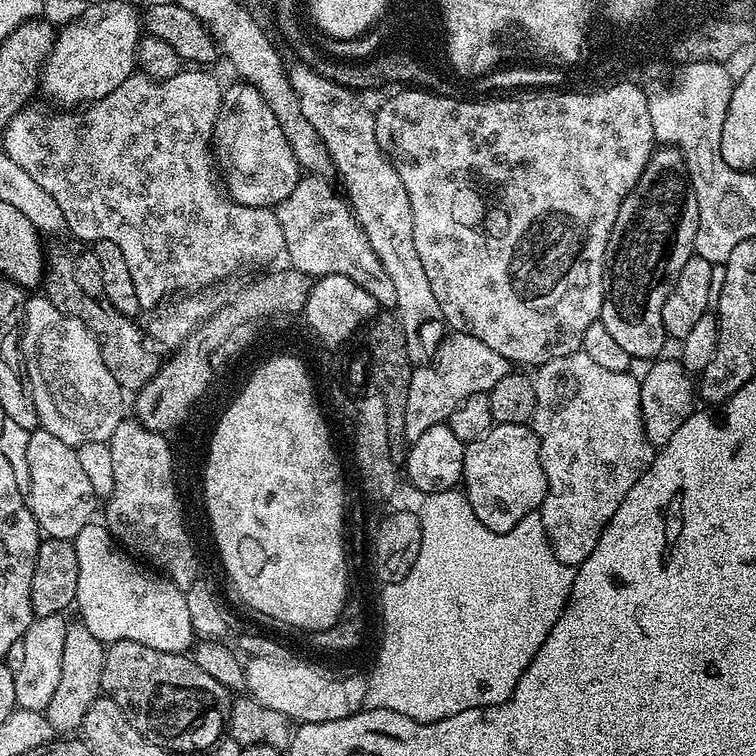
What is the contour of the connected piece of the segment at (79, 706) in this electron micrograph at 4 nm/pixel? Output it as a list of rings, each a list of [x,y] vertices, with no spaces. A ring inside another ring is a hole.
[[[81,622],[69,623],[66,630],[66,647],[62,650],[62,674],[58,678],[58,687],[50,697],[47,718],[53,733],[72,734],[83,729],[86,710],[102,695],[102,666],[106,644],[96,638]]]

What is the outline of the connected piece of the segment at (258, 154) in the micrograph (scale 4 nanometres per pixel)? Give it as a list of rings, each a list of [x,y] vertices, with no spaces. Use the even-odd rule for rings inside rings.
[[[243,82],[235,83],[224,88],[224,103],[220,106],[220,117],[216,119],[212,135],[212,151],[222,173],[222,184],[232,200],[242,206],[275,209],[277,204],[290,198],[290,190],[298,186],[302,169],[278,118],[274,116],[274,110],[270,110],[270,106],[266,104],[266,98],[262,98],[262,94],[258,94],[254,86]]]

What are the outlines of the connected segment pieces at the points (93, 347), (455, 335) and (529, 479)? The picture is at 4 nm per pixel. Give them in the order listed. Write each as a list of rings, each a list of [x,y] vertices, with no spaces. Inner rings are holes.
[[[29,295],[24,301],[20,349],[40,427],[50,430],[50,434],[74,449],[90,442],[111,440],[114,430],[118,430],[120,421],[125,419],[126,396],[106,368],[99,343],[87,326],[58,310],[46,295]]]
[[[449,331],[436,347],[434,359],[412,373],[406,398],[405,441],[422,438],[430,426],[447,422],[450,414],[454,414],[456,405],[474,394],[487,394],[491,388],[498,386],[498,382],[502,382],[502,378],[508,376],[509,371],[510,361],[490,350],[486,342],[478,342],[478,338],[465,332]]]
[[[497,424],[482,438],[478,438],[464,449],[464,475],[462,477],[462,491],[468,497],[470,506],[491,532],[509,532],[522,522],[530,513],[537,511],[546,494],[546,474],[542,470],[540,461],[540,440],[536,431],[528,424]]]

